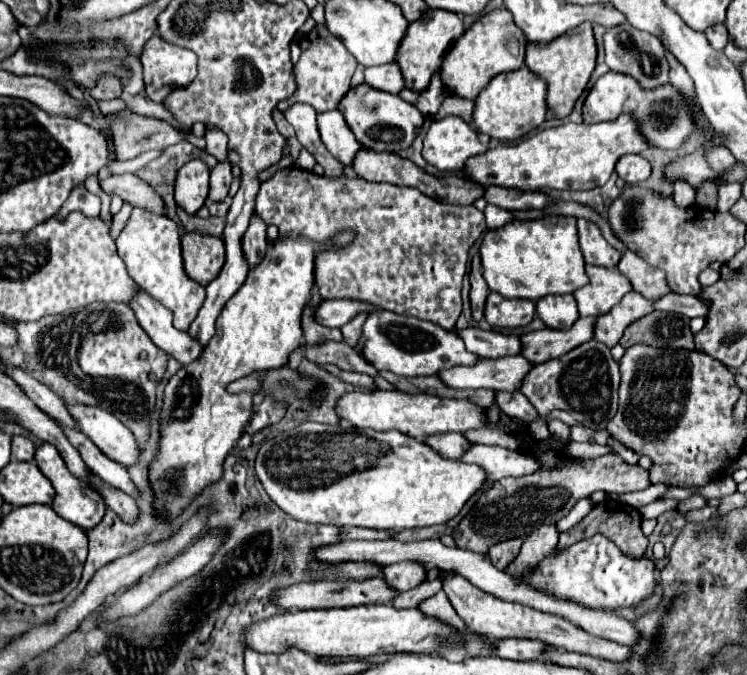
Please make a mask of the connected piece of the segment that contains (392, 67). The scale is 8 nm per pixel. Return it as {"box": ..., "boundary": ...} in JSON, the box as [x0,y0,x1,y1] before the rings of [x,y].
{"box":[364,64,404,94],"boundary":[[[382,64],[382,66],[370,66],[364,70],[364,82],[372,88],[398,94],[404,88],[404,80],[400,76],[400,70],[396,64]]]}

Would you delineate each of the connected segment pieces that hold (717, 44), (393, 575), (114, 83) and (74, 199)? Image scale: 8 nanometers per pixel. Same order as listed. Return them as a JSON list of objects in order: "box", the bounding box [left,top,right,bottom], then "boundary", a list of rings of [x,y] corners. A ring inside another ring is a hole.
[{"box":[704,24,728,50],"boundary":[[[716,24],[716,26],[708,28],[704,34],[706,34],[708,42],[712,44],[712,48],[716,48],[716,50],[722,50],[728,42],[728,30],[724,24]]]},{"box":[382,562,426,592],"boundary":[[[400,562],[392,566],[384,566],[382,576],[394,588],[400,588],[400,592],[406,592],[420,586],[426,580],[426,568],[420,562]]]},{"box":[90,76,122,100],"boundary":[[[112,76],[100,78],[96,88],[90,90],[90,96],[94,100],[112,100],[112,98],[118,98],[120,94],[122,94],[122,86],[120,86],[118,78],[112,78]]]},{"box":[56,188,100,220],"boundary":[[[76,188],[76,192],[72,192],[72,196],[68,196],[68,200],[56,212],[56,218],[64,220],[72,210],[84,212],[84,216],[94,218],[100,214],[100,198],[92,192],[88,192],[86,188]]]}]

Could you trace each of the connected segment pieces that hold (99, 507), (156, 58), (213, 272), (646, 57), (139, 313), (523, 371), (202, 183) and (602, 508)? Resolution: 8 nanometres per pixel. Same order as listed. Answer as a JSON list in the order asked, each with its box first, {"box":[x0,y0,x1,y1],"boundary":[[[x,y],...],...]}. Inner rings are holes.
[{"box":[34,444,106,530],"boundary":[[[42,444],[40,448],[36,448],[34,460],[36,460],[40,472],[52,482],[52,486],[56,490],[56,498],[52,502],[52,508],[56,510],[56,514],[62,516],[64,520],[80,526],[82,530],[94,528],[102,520],[102,516],[106,512],[106,504],[104,504],[102,496],[96,490],[92,490],[88,484],[82,484],[82,480],[76,480],[76,476],[72,476],[68,472],[62,456],[56,452],[56,448],[52,444]]]},{"box":[142,34,198,102],"boundary":[[[158,34],[152,36],[142,52],[146,94],[154,102],[162,102],[176,86],[186,86],[196,78],[198,56],[182,46],[170,44]]]},{"box":[182,232,224,286],"boundary":[[[186,232],[182,234],[182,258],[186,274],[206,286],[214,280],[224,264],[224,242],[218,236]]]},{"box":[604,22,668,90],"boundary":[[[628,22],[612,26],[604,32],[604,54],[606,54],[606,64],[612,72],[632,76],[644,90],[654,90],[668,82],[668,62],[660,40],[650,32],[632,28]]]},{"box":[130,290,204,364],"boundary":[[[144,290],[132,300],[130,308],[134,310],[140,326],[148,332],[152,342],[162,348],[168,356],[176,358],[180,364],[192,364],[192,360],[198,360],[204,352],[200,342],[192,338],[188,332],[176,330],[172,324],[172,312],[168,308],[156,304]]]},{"box":[438,356,532,392],"boundary":[[[506,356],[496,360],[480,360],[472,368],[452,368],[438,376],[452,388],[490,388],[494,392],[520,392],[524,378],[532,370],[532,362],[524,356]]]},{"box":[176,160,208,214],"boundary":[[[192,160],[184,164],[176,178],[176,204],[188,214],[196,214],[208,196],[208,166],[202,160]]]},{"box":[558,500,648,558],"boundary":[[[606,500],[602,504],[596,504],[592,508],[592,512],[582,520],[578,522],[574,528],[570,528],[568,532],[562,532],[560,534],[560,542],[558,542],[558,548],[564,548],[568,544],[574,544],[582,540],[582,536],[594,536],[594,534],[602,534],[606,536],[608,540],[612,540],[624,554],[632,556],[632,558],[640,558],[644,556],[644,550],[648,546],[648,540],[646,536],[642,534],[640,530],[640,512],[628,504],[622,504],[622,502],[616,502],[616,500]]]}]

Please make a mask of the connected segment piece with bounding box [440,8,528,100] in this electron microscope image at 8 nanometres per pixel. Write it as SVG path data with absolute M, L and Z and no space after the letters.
M494 8L482 14L448 50L442 62L442 82L444 86L452 88L456 96L470 98L474 96L492 80L492 76L500 72L512 72L522 68L524 64L524 48L528 40L524 32L514 24L512 14L506 8Z

